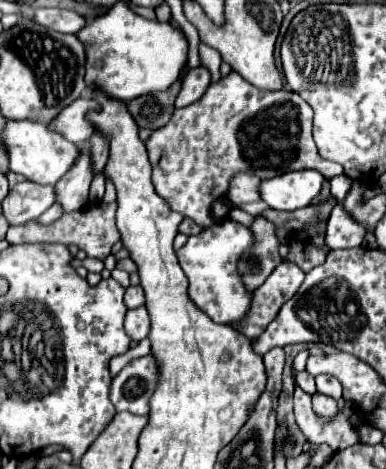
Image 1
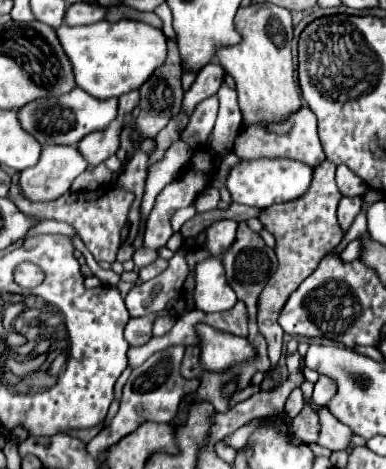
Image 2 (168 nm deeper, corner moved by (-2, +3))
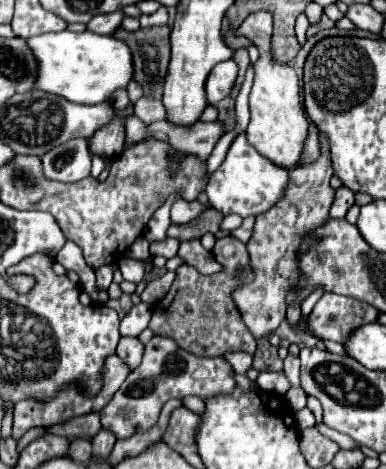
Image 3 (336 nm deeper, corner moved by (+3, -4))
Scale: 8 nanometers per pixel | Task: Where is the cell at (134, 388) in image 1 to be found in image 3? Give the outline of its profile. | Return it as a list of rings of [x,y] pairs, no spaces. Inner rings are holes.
[[[156,335],[144,351],[142,363],[128,375],[122,387],[116,391],[112,401],[100,411],[102,427],[112,431],[116,439],[128,439],[136,433],[146,433],[152,429],[160,417],[164,403],[172,397],[184,399],[188,395],[196,395],[202,399],[216,397],[216,395],[230,395],[236,389],[234,369],[222,357],[196,357],[182,351],[172,339]],[[168,363],[168,373],[166,373]]]

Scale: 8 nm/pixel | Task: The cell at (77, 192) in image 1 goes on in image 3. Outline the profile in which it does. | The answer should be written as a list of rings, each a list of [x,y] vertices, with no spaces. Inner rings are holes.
[[[132,105],[128,107],[126,113],[118,113],[118,119],[114,119],[110,125],[102,127],[88,139],[92,155],[104,155],[116,159],[124,151],[124,127],[120,121],[124,115],[132,115]]]

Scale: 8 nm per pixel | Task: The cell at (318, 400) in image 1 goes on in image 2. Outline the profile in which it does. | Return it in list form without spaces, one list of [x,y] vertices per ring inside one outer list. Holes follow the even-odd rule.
[[[323,406],[319,410],[319,420],[321,420],[321,432],[319,432],[319,444],[325,446],[331,452],[339,452],[339,450],[347,450],[353,432],[335,420],[335,416],[331,416],[327,412],[327,408]]]

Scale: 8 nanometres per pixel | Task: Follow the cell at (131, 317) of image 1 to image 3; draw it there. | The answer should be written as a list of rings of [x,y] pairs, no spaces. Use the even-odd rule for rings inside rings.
[[[122,337],[116,349],[116,355],[126,361],[132,369],[136,369],[142,361],[142,353],[144,353],[144,345],[138,337]]]

